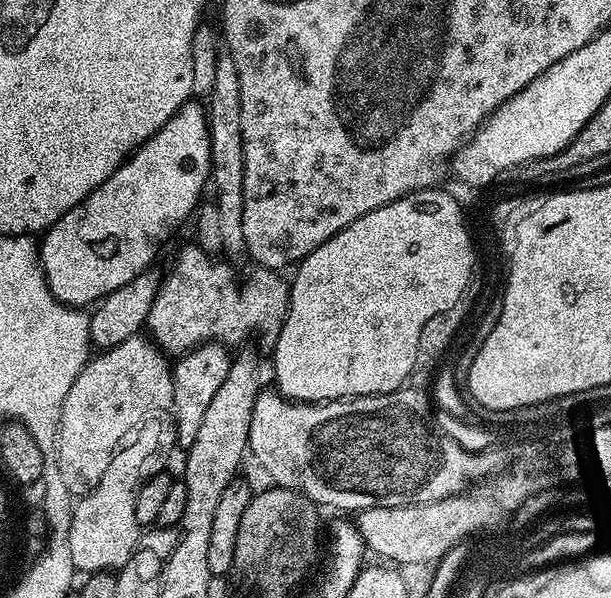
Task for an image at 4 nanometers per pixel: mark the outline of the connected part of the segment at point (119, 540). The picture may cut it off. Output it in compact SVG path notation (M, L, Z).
M104 472L102 479L99 480L99 484L94 490L84 497L76 499L73 515L71 516L69 543L71 544L71 560L78 571L85 570L86 575L98 574L101 570L117 572L127 564L127 560L131 560L143 533L142 526L135 520L136 495L137 488L130 473Z

